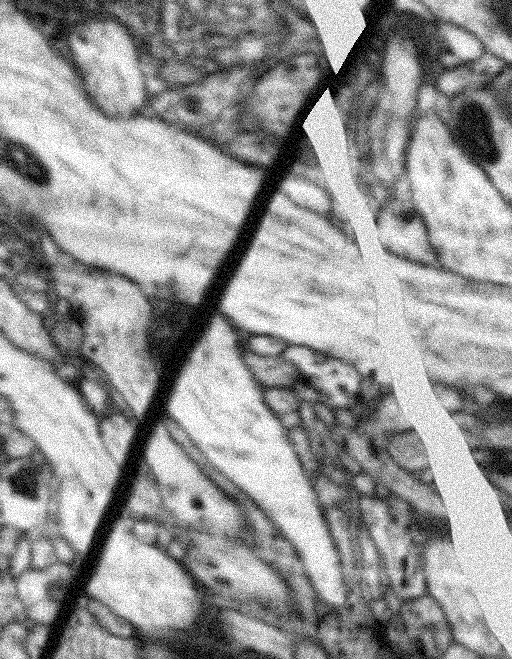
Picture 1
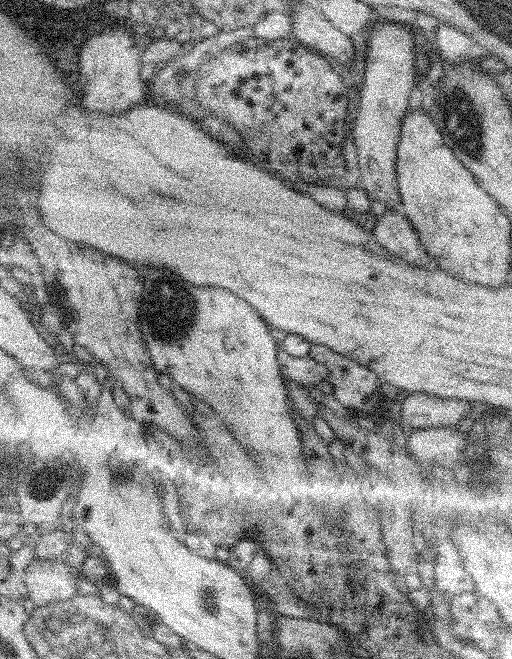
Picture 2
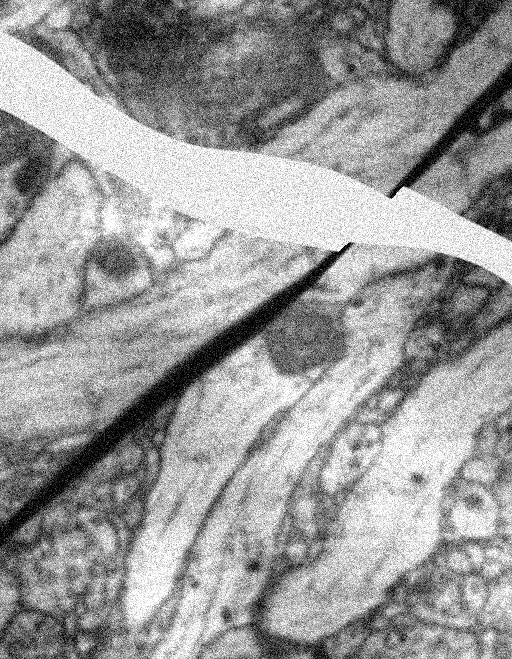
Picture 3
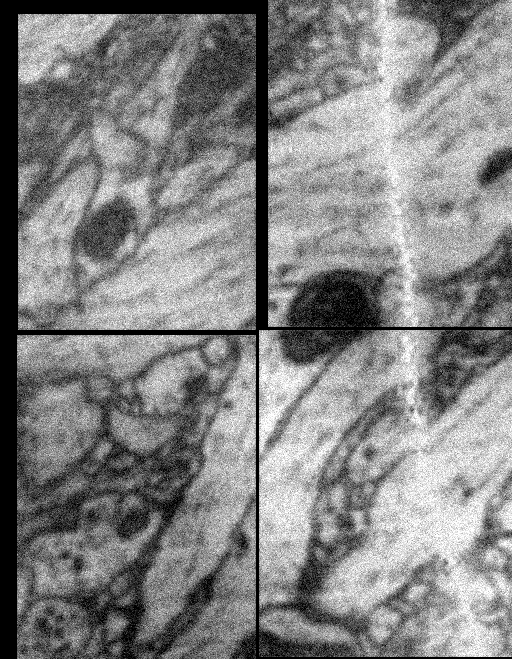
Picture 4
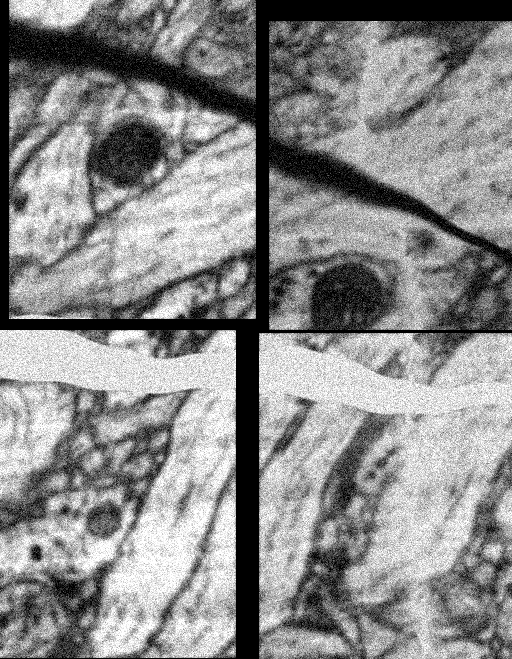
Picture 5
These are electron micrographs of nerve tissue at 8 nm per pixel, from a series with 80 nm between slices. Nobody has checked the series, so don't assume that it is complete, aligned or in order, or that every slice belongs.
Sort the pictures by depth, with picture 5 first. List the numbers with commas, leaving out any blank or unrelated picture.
5, 4, 3, 1, 2

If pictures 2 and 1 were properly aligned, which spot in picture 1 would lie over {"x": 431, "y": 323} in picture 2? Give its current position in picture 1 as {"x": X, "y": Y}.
{"x": 436, "y": 315}

